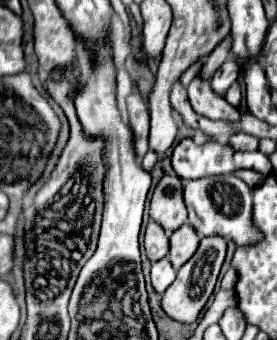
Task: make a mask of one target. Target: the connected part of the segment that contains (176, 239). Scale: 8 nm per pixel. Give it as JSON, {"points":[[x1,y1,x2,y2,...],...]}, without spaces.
{"points":[[183,224,179,230,171,234,171,250,169,250,169,260,175,270,179,270,197,250,199,246,199,234,193,226]]}

